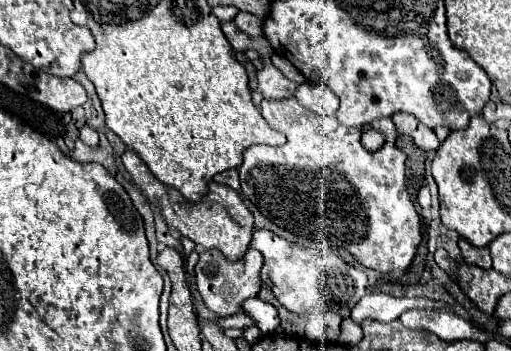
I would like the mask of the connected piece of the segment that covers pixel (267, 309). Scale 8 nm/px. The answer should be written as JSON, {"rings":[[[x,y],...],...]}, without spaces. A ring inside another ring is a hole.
{"rings":[[[258,297],[247,299],[249,302],[243,306],[247,314],[251,314],[257,320],[257,327],[261,330],[262,334],[273,334],[277,324],[279,324],[279,316],[277,316],[277,308],[261,302]]]}

